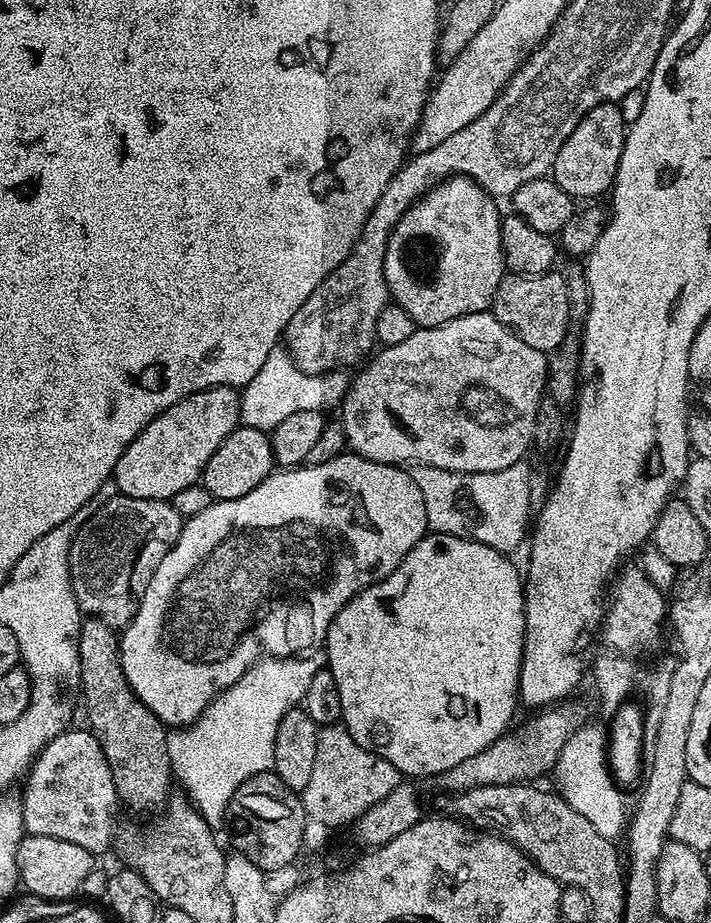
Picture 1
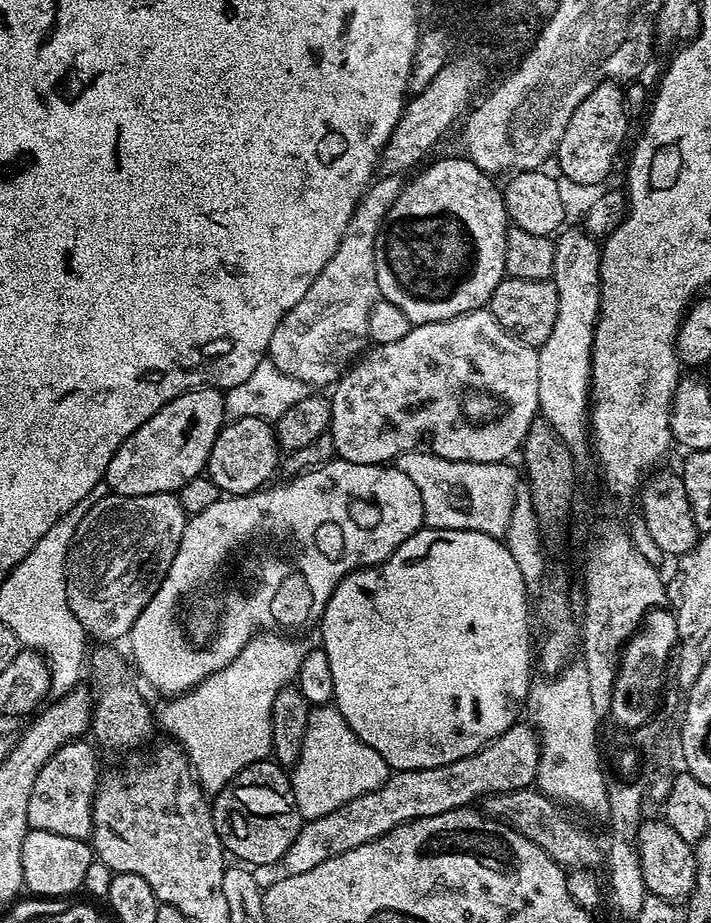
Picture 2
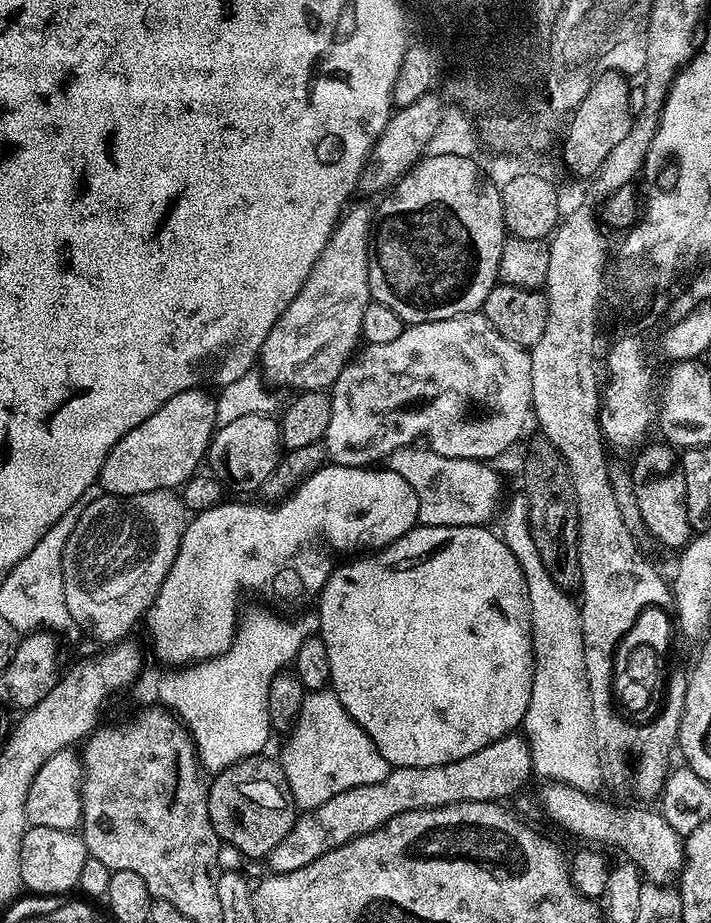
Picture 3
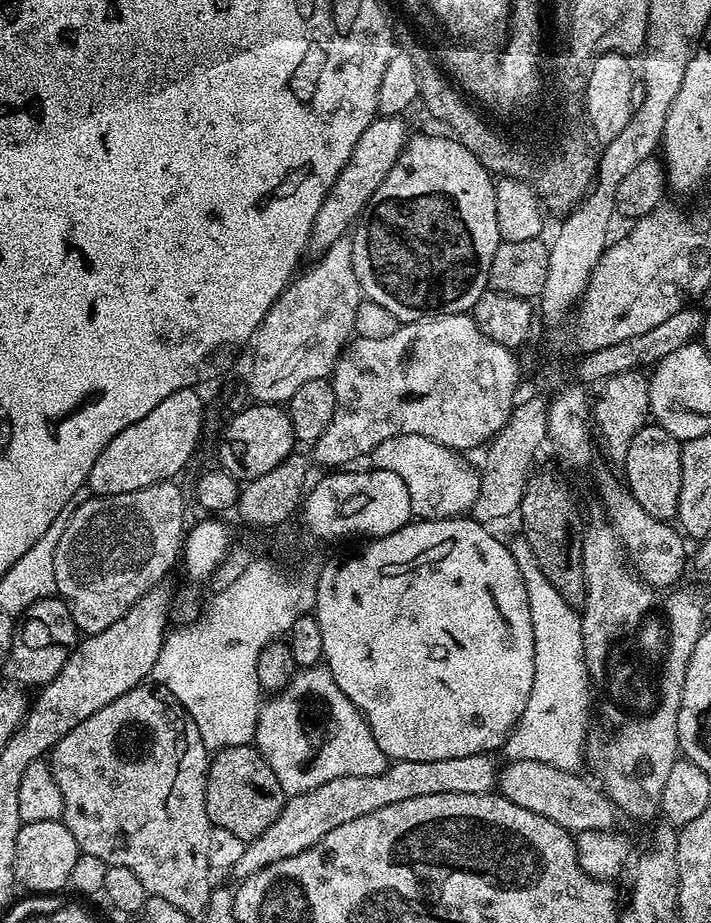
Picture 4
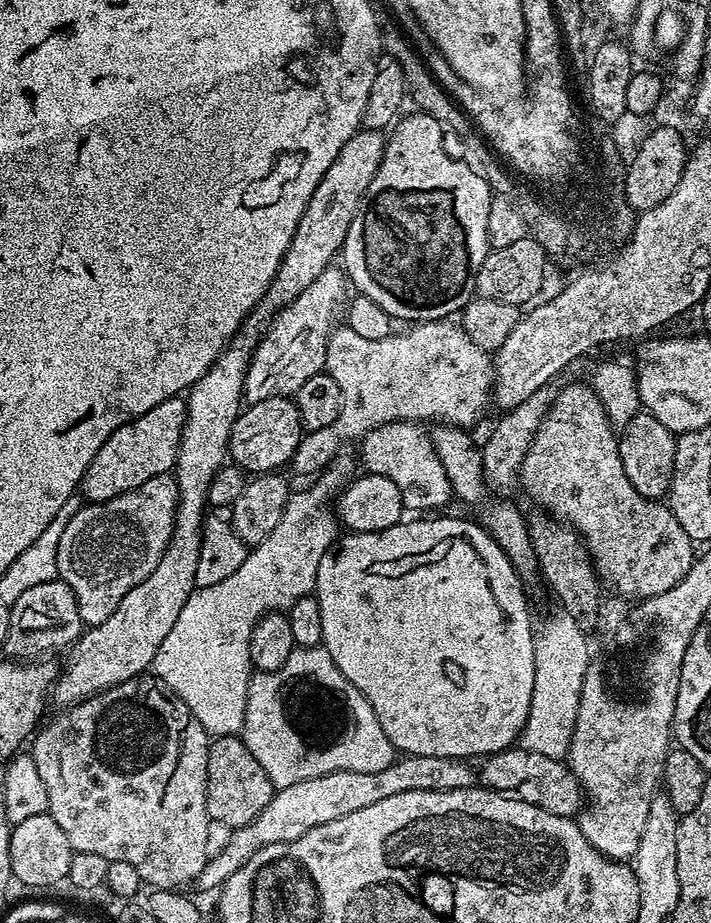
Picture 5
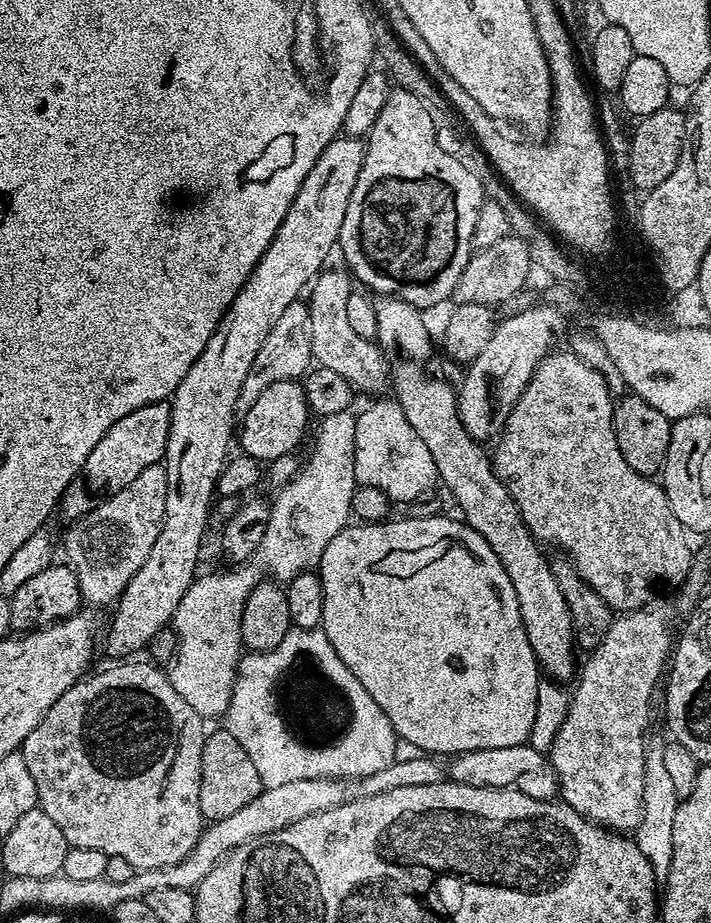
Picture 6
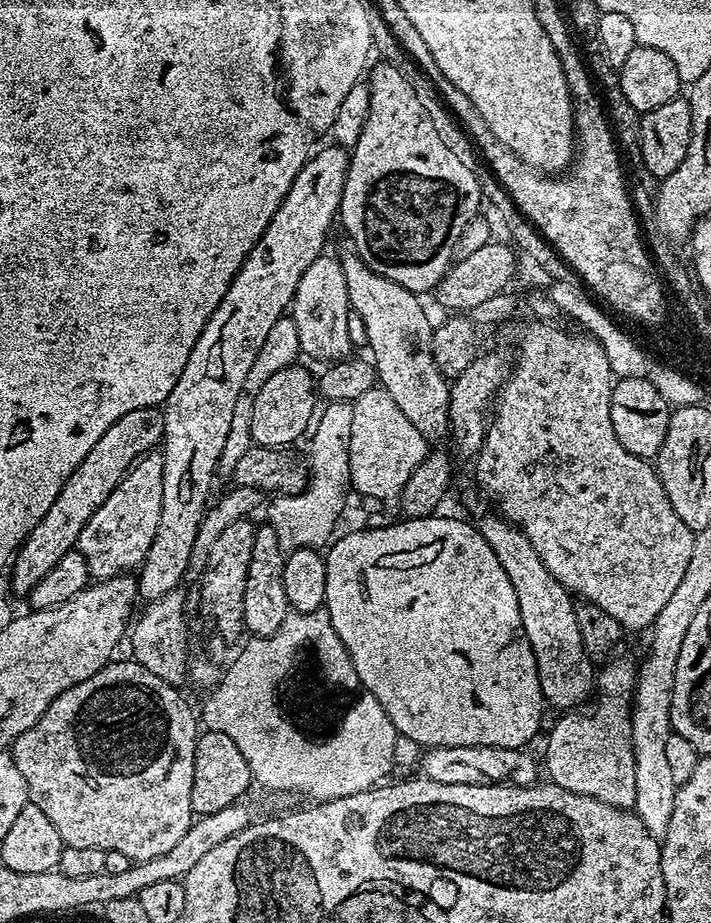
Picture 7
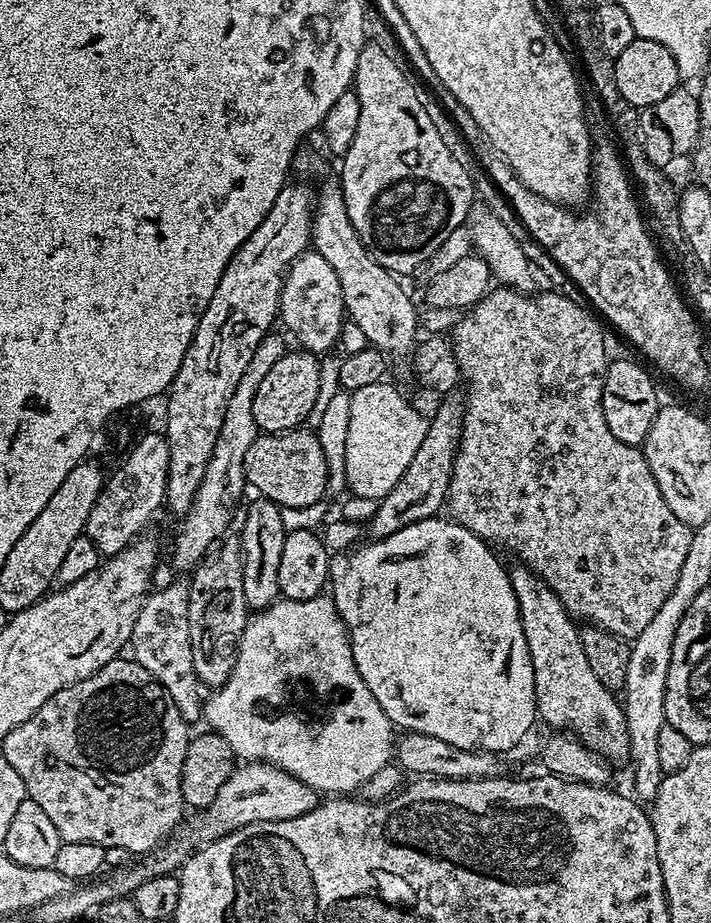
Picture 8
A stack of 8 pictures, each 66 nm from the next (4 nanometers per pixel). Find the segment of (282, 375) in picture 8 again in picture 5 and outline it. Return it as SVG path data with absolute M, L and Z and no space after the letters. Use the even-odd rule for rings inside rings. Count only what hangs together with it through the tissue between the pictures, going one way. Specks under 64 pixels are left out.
M271 396L257 404L249 404L234 422L228 439L228 455L235 467L248 474L263 474L283 469L298 450L302 439L300 415L295 399Z

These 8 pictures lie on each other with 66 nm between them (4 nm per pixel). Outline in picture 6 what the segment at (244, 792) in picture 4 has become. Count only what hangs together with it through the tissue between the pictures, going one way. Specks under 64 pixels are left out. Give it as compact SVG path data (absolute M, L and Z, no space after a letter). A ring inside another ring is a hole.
M227 730L209 731L202 746L202 790L198 790L198 806L205 821L230 818L230 814L242 810L242 806L246 806L248 802L254 802L260 791L262 785L258 770L254 762L250 762L250 754L242 750L238 738L234 738L234 734Z

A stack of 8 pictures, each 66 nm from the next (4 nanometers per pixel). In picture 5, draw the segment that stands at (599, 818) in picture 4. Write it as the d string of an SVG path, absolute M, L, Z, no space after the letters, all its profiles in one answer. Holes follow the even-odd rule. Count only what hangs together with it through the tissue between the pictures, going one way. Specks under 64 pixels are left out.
M513 746L492 753L481 764L484 765L478 768L479 783L492 792L503 792L515 800L542 806L542 810L550 810L550 814L559 816L575 817L581 811L582 789L564 760L546 758L546 754L534 754L534 750Z

